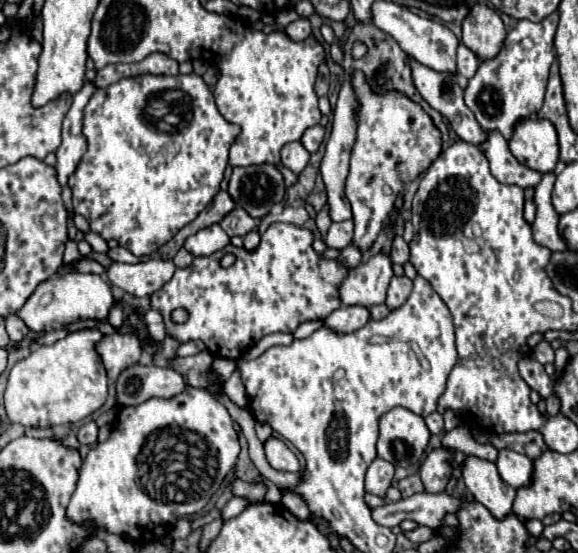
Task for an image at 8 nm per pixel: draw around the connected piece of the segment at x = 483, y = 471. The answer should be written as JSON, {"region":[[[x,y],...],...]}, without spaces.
{"region":[[[469,456],[463,464],[463,480],[475,500],[483,504],[497,520],[503,520],[513,512],[515,490],[501,480],[493,462]]]}

